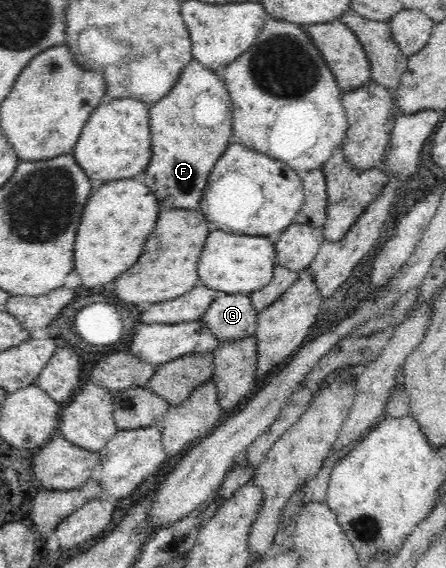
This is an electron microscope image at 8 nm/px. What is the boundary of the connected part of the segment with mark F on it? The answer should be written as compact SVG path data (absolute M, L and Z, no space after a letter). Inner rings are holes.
M193 59L181 72L181 78L173 86L173 90L169 90L169 94L159 99L153 109L149 109L149 122L153 134L153 162L145 170L145 184L157 197L161 208L199 209L207 178L217 158L221 158L221 154L227 150L233 134L232 99L225 88L225 82L221 82L211 69L207 70ZM215 110L223 110L223 120L213 124ZM202 112L203 121L199 117Z

